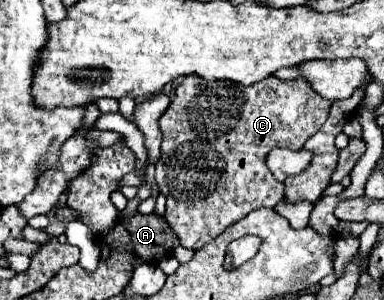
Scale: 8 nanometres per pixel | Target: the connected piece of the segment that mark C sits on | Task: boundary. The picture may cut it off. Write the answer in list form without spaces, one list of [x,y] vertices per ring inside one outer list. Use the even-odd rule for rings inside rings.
[[[188,74],[188,78],[176,86],[174,98],[160,118],[162,156],[156,164],[156,184],[166,196],[164,216],[176,230],[180,244],[198,250],[250,210],[260,206],[274,208],[284,196],[284,184],[278,182],[266,166],[268,150],[300,150],[326,122],[330,104],[332,102],[316,94],[304,78],[280,80],[272,76],[264,78],[264,82],[256,82],[256,86],[240,86],[240,82],[204,82],[204,78],[196,78],[196,74]]]

